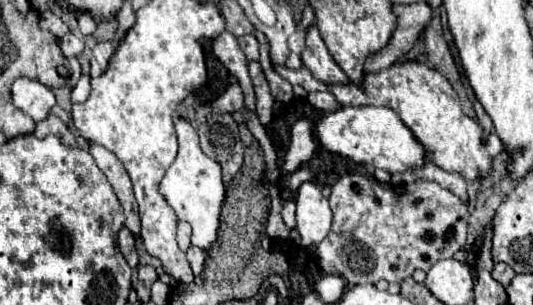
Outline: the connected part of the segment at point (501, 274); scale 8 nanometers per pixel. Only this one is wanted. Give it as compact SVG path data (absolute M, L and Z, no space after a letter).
M499 262L499 264L495 264L495 266L493 266L493 272L491 272L491 276L493 276L493 278L499 282L499 284L507 286L507 284L513 280L515 272L511 270L511 266L507 266L507 264Z

